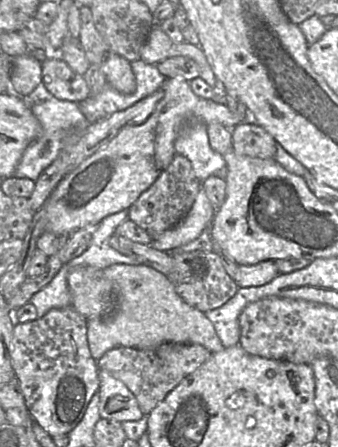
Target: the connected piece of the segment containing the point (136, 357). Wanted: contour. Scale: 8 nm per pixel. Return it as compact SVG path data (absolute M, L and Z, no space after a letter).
M164 343L153 350L116 347L98 360L98 367L122 381L134 394L144 415L148 415L186 376L194 372L212 355L208 349L192 343Z

